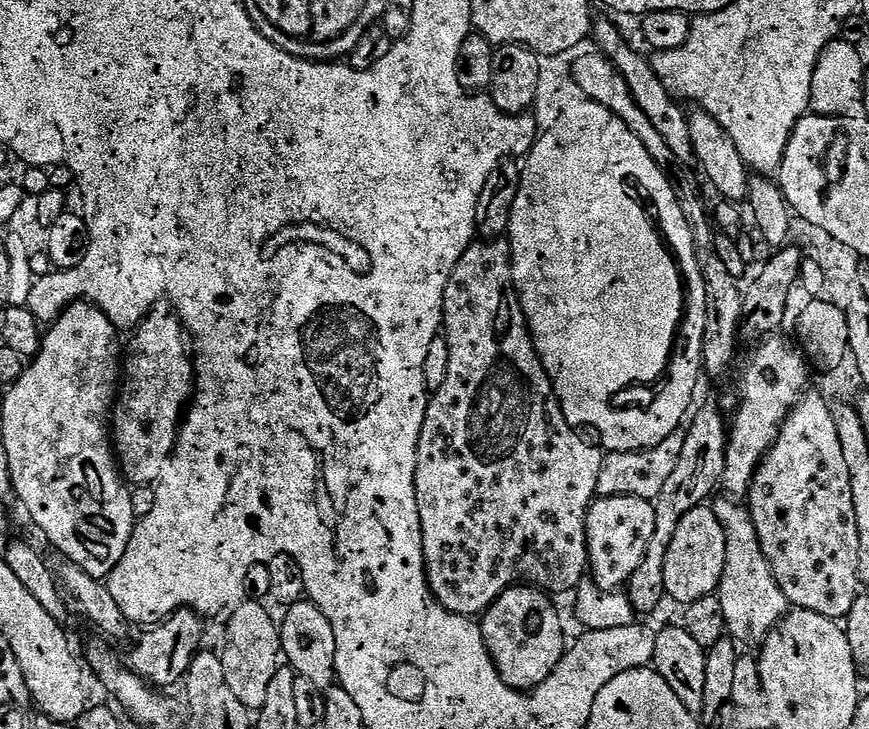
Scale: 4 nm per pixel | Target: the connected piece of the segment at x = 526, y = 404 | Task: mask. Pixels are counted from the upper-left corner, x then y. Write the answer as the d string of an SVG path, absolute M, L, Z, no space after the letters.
M492 238L488 244L480 244L474 242L466 250L466 254L461 258L460 265L456 268L456 273L452 276L451 283L448 284L448 289L444 295L444 326L443 331L448 332L448 377L444 380L444 385L440 389L435 389L434 395L431 397L428 406L428 418L424 423L424 434L421 439L419 466L416 473L416 495L420 499L420 513L424 528L424 554L426 559L426 567L428 570L429 584L432 587L432 593L444 608L449 608L454 614L459 616L467 616L469 618L479 617L481 614L488 611L496 600L499 599L504 592L517 586L531 586L537 590L543 590L549 594L557 594L556 592L568 592L571 588L576 588L584 580L584 572L589 571L590 561L588 558L588 509L592 507L597 499L596 487L600 484L600 471L604 468L605 453L599 447L587 444L586 441L580 440L581 433L573 426L573 424L564 417L564 411L561 410L559 403L554 395L552 387L552 379L548 377L548 372L544 368L544 364L540 361L540 355L536 352L536 346L532 339L532 333L528 331L528 321L524 318L524 309L522 307L521 297L518 295L518 289L514 282L514 274L512 273L512 245L507 239Z

